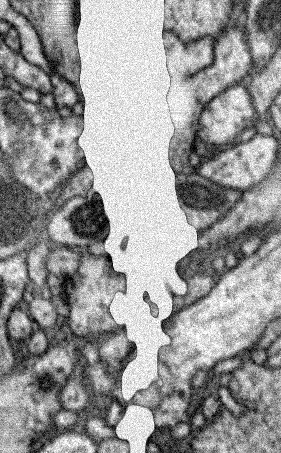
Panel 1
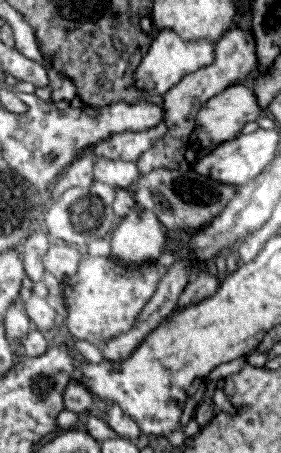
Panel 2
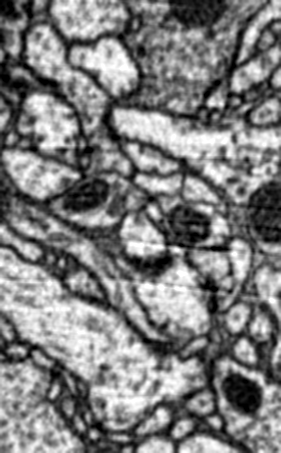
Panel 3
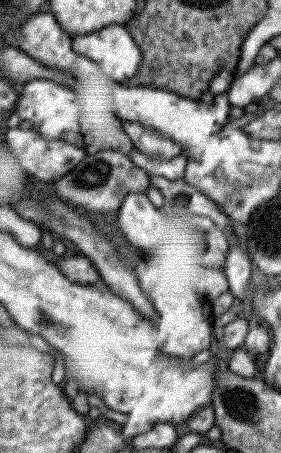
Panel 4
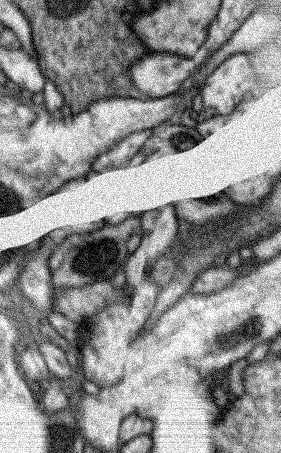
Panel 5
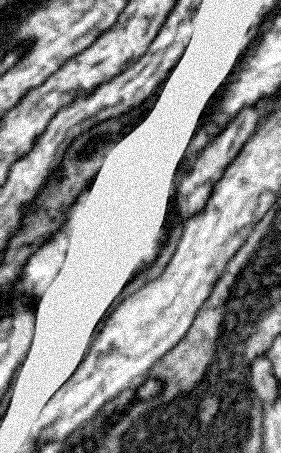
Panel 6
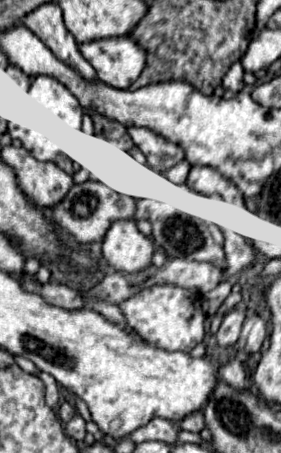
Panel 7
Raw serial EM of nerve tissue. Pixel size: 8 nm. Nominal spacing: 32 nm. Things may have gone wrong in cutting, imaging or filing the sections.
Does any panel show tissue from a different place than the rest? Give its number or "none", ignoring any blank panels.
6

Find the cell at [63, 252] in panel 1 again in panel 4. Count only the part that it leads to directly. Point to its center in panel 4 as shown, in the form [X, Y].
[207, 283]

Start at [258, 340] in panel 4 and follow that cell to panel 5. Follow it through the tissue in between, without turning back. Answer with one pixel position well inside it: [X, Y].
[34, 365]

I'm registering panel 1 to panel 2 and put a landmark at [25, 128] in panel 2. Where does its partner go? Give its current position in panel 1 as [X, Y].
[27, 138]

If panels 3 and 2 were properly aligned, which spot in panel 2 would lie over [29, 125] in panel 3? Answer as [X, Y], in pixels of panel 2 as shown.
[250, 114]

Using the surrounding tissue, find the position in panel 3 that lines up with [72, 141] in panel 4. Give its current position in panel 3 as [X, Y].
[68, 162]

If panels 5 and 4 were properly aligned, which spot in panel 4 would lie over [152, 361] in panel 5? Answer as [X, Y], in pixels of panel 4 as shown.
[142, 349]

